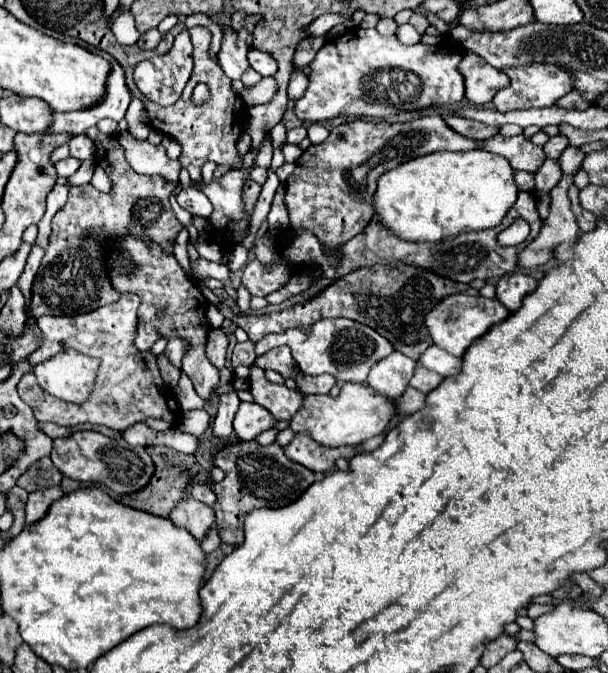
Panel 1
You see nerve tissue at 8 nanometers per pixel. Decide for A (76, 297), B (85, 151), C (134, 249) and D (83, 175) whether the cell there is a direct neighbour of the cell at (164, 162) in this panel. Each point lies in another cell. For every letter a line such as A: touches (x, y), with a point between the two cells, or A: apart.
A: touches (155, 174)
B: apart
C: apart
D: apart

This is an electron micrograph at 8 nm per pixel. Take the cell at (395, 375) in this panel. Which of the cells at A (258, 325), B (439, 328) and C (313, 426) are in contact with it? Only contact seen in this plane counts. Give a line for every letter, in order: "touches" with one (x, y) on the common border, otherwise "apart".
A: touches (406, 355)
B: apart
C: touches (379, 391)

